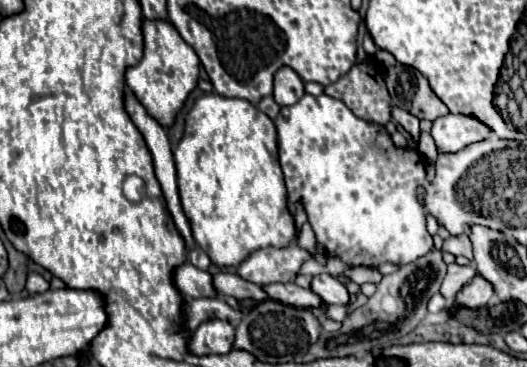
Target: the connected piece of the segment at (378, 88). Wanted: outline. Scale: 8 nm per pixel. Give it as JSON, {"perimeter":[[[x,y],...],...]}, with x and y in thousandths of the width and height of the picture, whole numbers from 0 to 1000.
{"perimeter":[[[702,163],[676,174],[634,229],[622,229],[615,251],[649,272],[679,322],[713,332],[721,343],[740,332],[740,262],[729,229],[725,180]]]}

